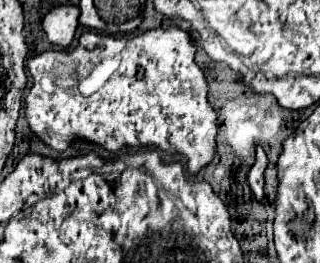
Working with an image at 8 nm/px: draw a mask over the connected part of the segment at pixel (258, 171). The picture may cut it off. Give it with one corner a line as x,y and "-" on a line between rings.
258,147
258,151
256,151
256,161
254,161
254,165
252,165
250,173
248,173
250,189
252,189
252,193
256,195
258,201
264,199
264,169
266,169
266,165
268,165
268,157
266,157
264,149

